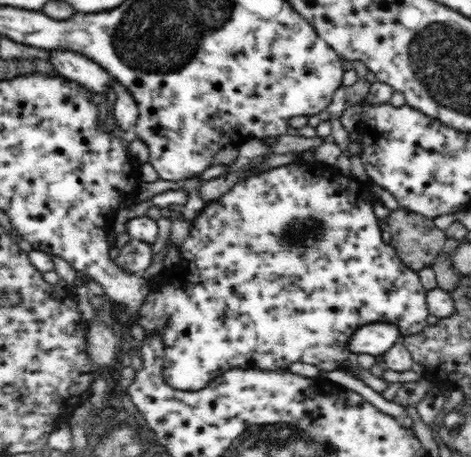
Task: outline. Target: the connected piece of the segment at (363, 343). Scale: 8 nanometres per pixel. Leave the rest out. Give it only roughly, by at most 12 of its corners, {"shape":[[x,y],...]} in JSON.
{"shape":[[395,324],[360,325],[347,342],[355,356],[379,359],[402,342]]}

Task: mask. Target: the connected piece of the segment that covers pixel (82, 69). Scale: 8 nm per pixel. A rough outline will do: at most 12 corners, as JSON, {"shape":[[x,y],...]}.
{"shape":[[48,51],[48,62],[66,80],[106,94],[112,77],[72,51]]}

